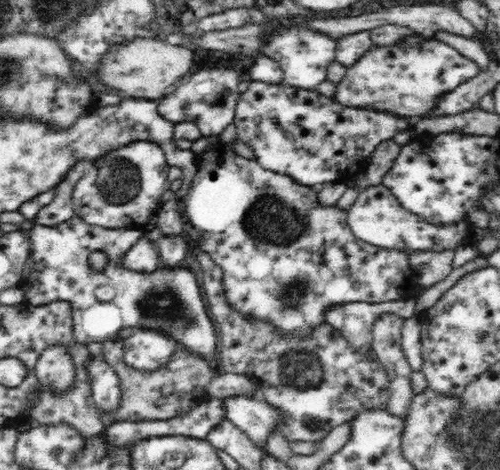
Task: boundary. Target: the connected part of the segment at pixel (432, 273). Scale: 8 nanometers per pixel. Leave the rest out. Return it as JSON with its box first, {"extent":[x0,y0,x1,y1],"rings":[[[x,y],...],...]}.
{"extent":[407,251,453,287],"rings":[[[413,251],[407,253],[409,264],[413,267],[415,282],[421,287],[431,287],[439,281],[443,281],[452,270],[453,251]]]}

